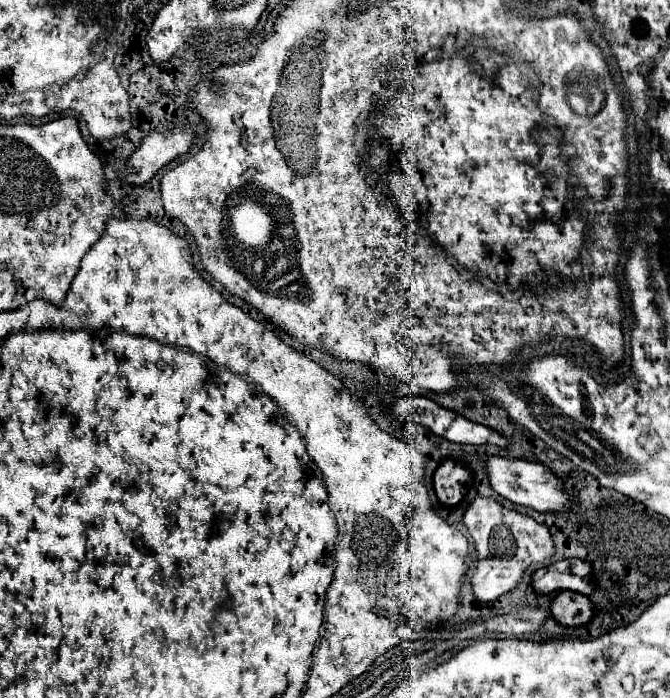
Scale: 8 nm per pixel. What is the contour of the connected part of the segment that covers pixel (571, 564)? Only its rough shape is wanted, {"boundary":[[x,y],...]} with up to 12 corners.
{"boundary":[[564,559],[538,569],[536,593],[594,593],[588,561]]}

